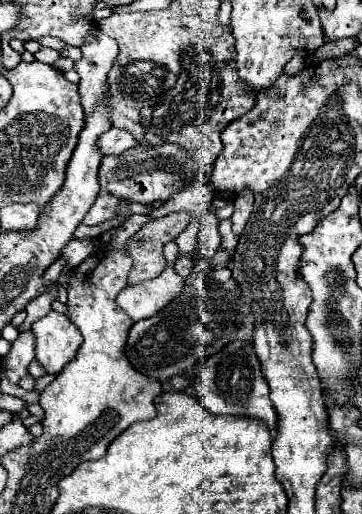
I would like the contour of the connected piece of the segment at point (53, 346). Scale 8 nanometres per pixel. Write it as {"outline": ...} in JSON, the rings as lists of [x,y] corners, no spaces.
{"outline":[[[51,311],[33,323],[33,333],[37,339],[35,359],[47,375],[59,375],[65,365],[75,359],[83,343],[79,329],[67,319],[67,315],[57,311]]]}

